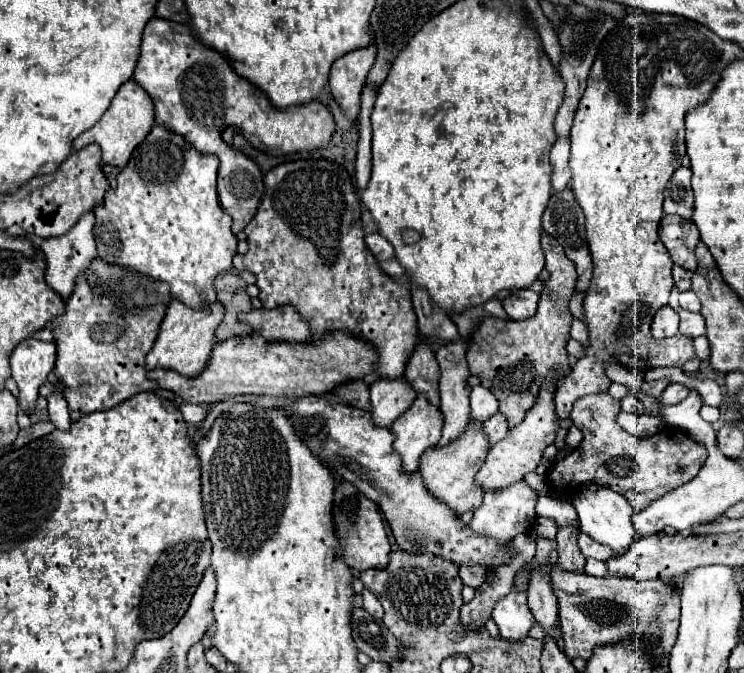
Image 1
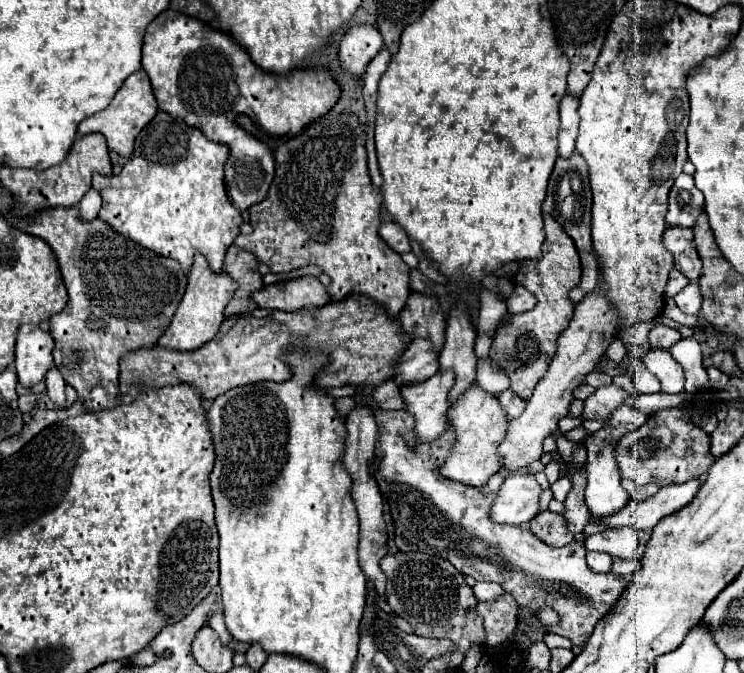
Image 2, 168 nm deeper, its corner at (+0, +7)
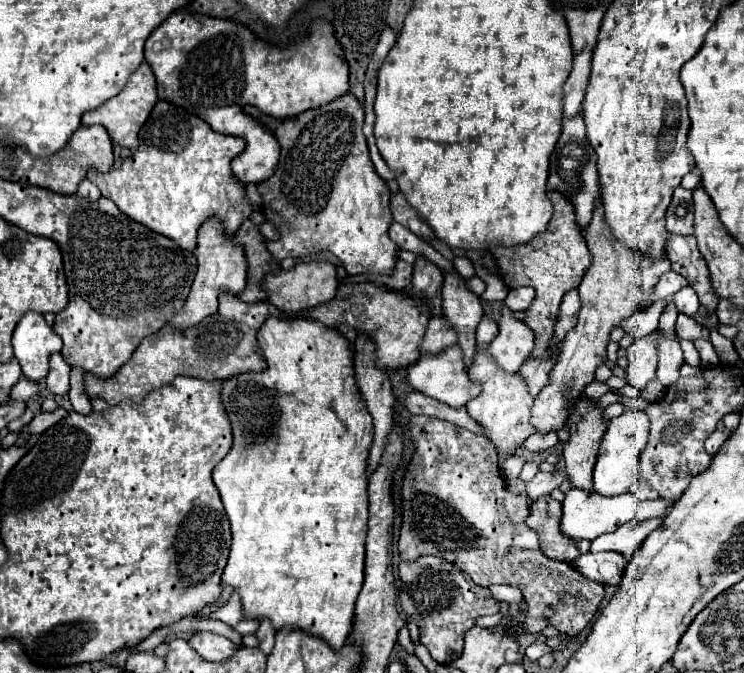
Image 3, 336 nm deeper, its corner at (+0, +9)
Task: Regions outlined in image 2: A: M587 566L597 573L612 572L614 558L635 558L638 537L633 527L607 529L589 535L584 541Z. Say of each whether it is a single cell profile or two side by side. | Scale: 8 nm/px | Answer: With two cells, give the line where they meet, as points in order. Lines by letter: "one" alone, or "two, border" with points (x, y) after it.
A: two, border (586, 552), (602, 551), (614, 557)

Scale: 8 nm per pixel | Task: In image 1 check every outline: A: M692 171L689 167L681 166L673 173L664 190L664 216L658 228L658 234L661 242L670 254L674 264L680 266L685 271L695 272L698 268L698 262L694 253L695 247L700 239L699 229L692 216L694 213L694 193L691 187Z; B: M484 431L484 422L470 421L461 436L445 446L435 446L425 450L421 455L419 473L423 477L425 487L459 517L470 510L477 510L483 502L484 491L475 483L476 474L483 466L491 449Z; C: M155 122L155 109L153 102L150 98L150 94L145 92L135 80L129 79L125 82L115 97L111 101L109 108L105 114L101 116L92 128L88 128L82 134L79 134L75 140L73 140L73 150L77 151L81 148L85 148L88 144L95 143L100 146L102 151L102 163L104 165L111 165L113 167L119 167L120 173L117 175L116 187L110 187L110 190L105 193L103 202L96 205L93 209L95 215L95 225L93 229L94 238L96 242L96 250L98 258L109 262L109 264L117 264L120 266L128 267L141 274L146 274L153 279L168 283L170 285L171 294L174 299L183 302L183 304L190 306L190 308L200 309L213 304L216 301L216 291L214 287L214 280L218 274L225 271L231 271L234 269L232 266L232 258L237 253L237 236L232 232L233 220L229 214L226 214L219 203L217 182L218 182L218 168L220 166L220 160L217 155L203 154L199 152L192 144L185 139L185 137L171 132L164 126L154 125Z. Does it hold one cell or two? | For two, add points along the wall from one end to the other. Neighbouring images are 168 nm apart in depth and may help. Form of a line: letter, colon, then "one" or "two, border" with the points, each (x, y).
A: two, border (664, 214), (671, 213), (691, 220)
B: one
C: two, border (153, 124), (147, 135), (132, 150), (126, 164), (120, 169)

